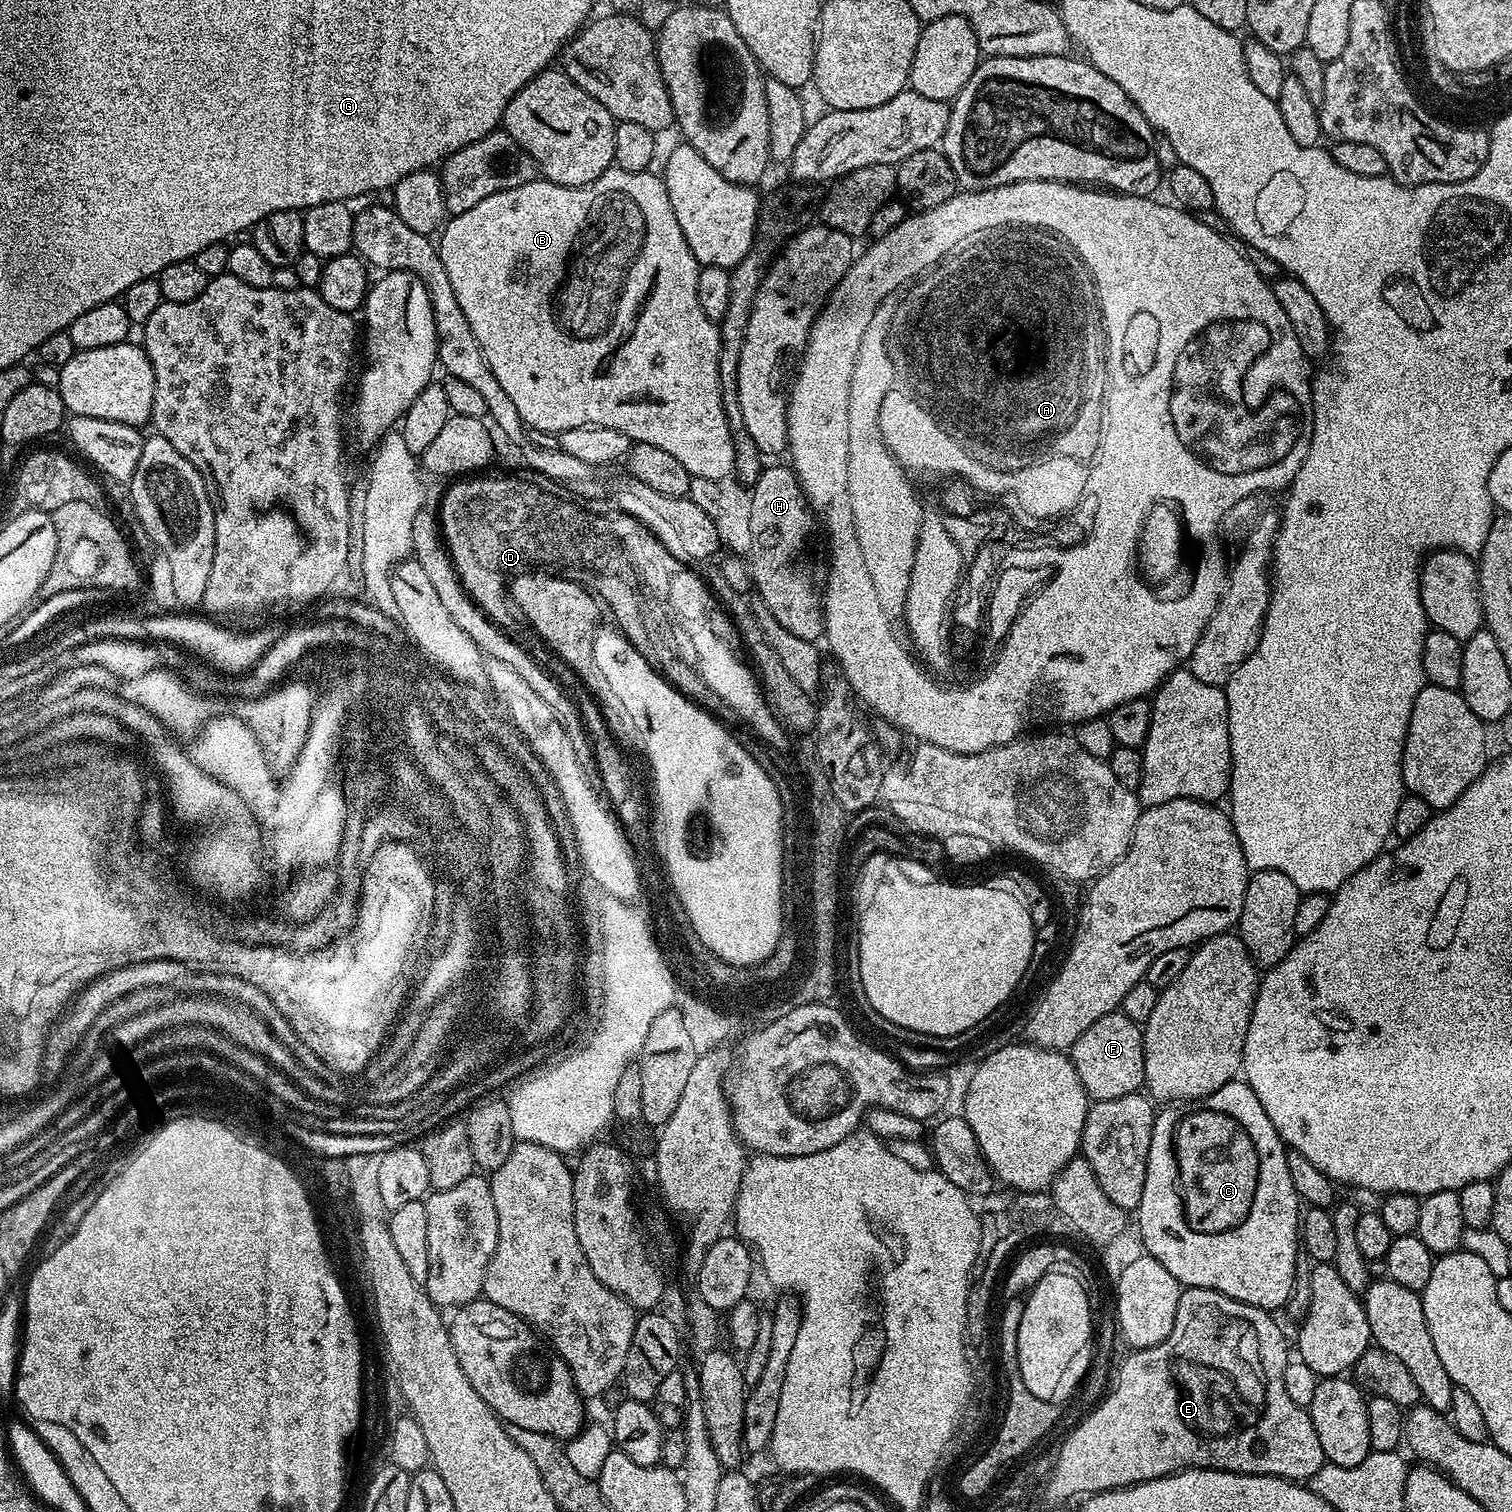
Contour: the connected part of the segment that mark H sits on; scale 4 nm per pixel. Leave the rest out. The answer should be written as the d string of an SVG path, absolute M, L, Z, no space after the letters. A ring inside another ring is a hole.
M791 467L784 468L768 468L756 480L756 485L751 485L750 493L752 501L750 502L750 531L753 535L753 546L750 553L750 571L751 583L754 585L754 592L757 592L759 603L764 604L770 610L770 614L774 614L774 618L782 626L786 626L786 630L790 630L790 634L798 634L798 638L806 638L807 640L816 642L823 637L824 634L824 590L828 579L828 568L820 561L820 556L816 553L816 524L818 525L818 516L810 507L808 499L805 498L804 492L800 488L800 479L797 478Z

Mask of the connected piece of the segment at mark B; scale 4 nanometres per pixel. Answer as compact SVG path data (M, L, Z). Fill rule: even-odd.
M613 166L594 182L577 188L558 186L549 180L537 178L526 182L526 186L514 186L514 190L502 190L498 194L490 194L490 198L482 198L478 206L452 216L443 225L439 236L442 266L446 266L450 286L454 286L458 306L462 306L466 322L470 322L470 330L474 330L474 338L478 338L478 346L494 378L498 378L502 390L506 390L510 402L514 402L529 429L559 434L593 424L606 426L610 430L621 431L632 442L666 450L677 462L686 466L692 477L724 482L732 476L730 474L736 468L736 444L732 441L732 428L724 413L724 392L720 389L720 330L714 321L702 314L702 306L698 303L698 274L702 265L694 258L690 246L686 246L686 238L682 238L682 226L678 226L678 218L674 218L674 206L670 206L670 194L666 194L666 186L660 176L648 171L627 172ZM602 248L610 250L606 264L612 256L612 296L606 302L604 296L596 296L596 290L594 296L590 292L590 280L602 280L602 272L596 274L596 270L602 270Z

